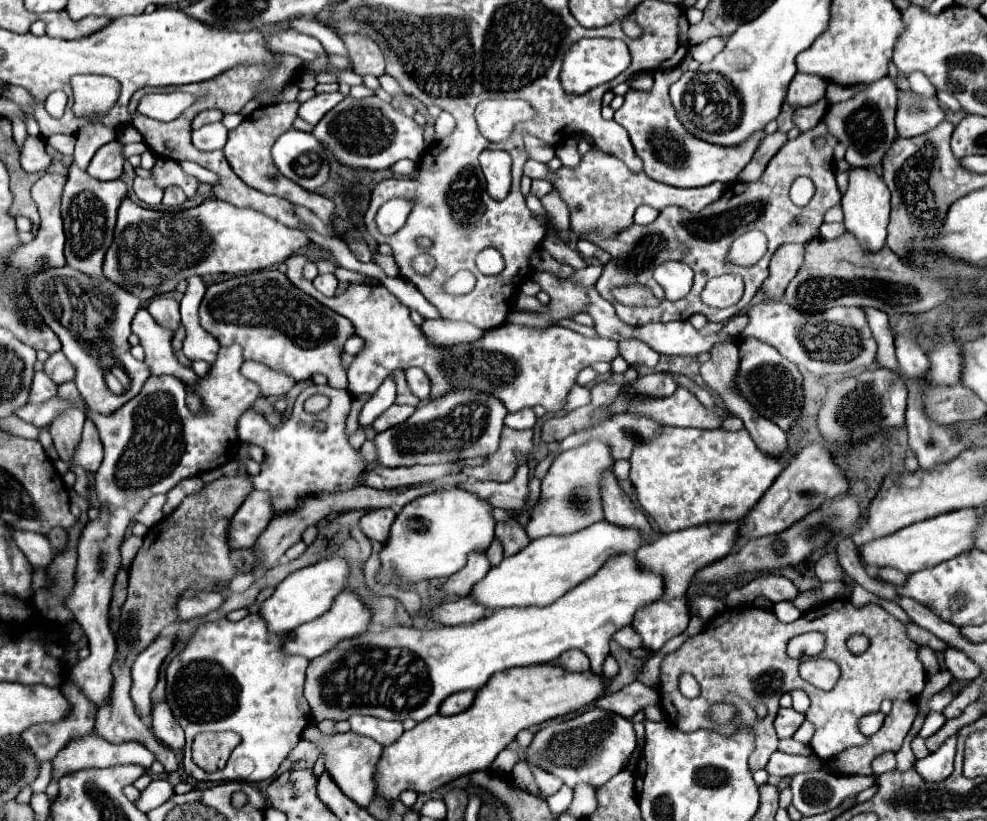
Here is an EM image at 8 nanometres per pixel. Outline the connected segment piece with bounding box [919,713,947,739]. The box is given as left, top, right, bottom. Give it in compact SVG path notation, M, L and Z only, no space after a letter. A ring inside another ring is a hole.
M929 713L927 717L925 717L925 725L923 725L923 729L921 729L921 737L923 739L927 739L927 737L931 737L933 733L937 733L943 725L945 725L945 717L943 717L943 713Z

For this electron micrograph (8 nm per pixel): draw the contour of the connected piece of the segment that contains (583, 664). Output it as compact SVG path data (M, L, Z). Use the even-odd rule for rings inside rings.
M571 649L571 651L563 653L559 659L551 661L551 663L561 665L567 671L587 671L589 669L587 655L583 655L583 651L577 651L577 649Z

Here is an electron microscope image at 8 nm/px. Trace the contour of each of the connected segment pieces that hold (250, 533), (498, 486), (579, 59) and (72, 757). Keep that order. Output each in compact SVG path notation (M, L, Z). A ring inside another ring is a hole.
M251 491L231 521L229 547L231 549L251 547L257 541L257 537L265 531L269 521L271 521L269 495L263 491Z
M521 465L515 477L507 483L495 481L475 481L473 485L459 485L471 493L477 493L481 499L489 501L493 507L505 511L521 513L529 507L529 467Z
M581 39L565 53L563 69L561 69L561 83L567 93L581 95L597 85L603 85L615 79L621 71L629 67L629 63L631 63L629 49L623 41L619 39Z
M95 731L83 739L71 741L59 755L51 761L53 765L53 781L75 773L79 769L89 767L111 767L115 763L139 763L143 767L151 767L155 757L141 743L123 743L113 745L105 739L99 739Z

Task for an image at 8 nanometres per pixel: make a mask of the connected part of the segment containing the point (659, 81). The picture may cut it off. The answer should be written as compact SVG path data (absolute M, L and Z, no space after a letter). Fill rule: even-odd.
M679 67L655 71L655 85L651 91L631 89L625 95L625 103L615 111L615 121L627 129L637 155L643 161L643 171L665 185L675 187L703 187L707 183L731 183L737 181L741 169L751 161L755 149L759 147L765 131L757 131L751 139L743 141L739 147L719 147L713 143L703 143L695 139L677 119L675 109L669 101L669 87L683 75Z

